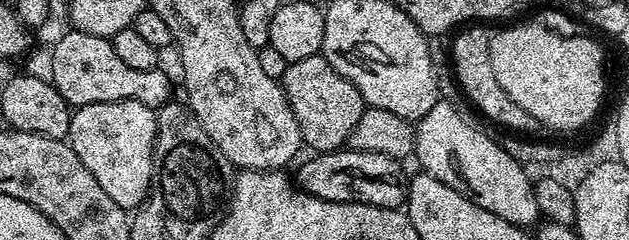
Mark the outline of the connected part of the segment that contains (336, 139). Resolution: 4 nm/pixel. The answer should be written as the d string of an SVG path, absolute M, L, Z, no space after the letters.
M320 55L289 62L280 83L299 123L302 142L317 153L331 153L342 148L348 142L355 123L359 123L359 115L363 115L367 107L355 83L343 79L343 75L339 75L339 71L335 71L335 67Z

